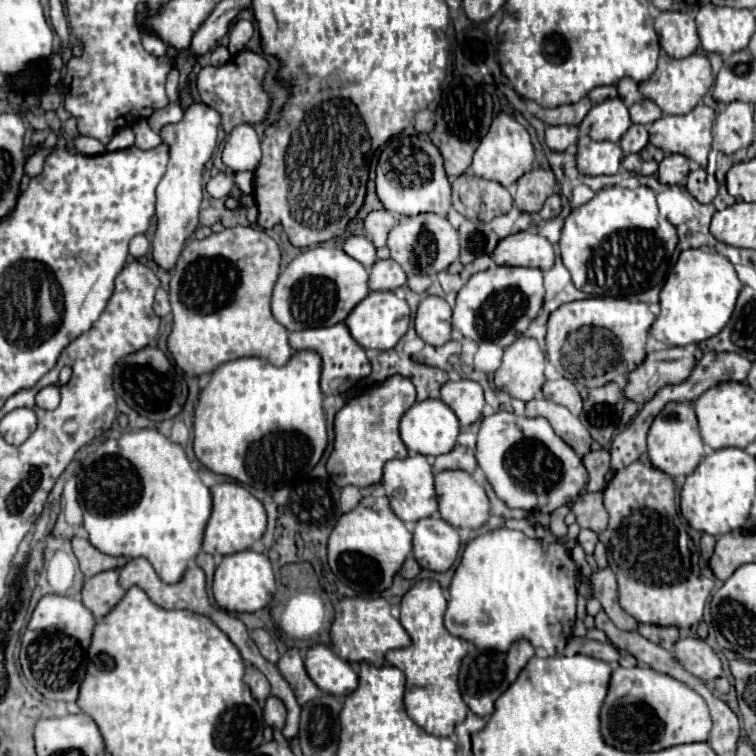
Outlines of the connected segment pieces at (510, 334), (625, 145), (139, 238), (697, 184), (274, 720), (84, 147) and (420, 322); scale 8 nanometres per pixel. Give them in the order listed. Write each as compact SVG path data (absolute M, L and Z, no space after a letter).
M497 266L473 274L467 284L457 294L457 304L453 308L453 328L457 328L465 338L475 342L493 342L501 348L511 346L537 318L543 306L543 272L537 268L511 268Z
M631 124L631 128L623 134L619 146L625 154L631 154L631 152L641 152L645 148L649 140L649 134L647 134L647 128L643 124Z
M137 234L131 242L129 242L129 254L133 256L133 258L141 258L141 256L145 256L149 252L149 242L147 242L147 238L143 236L143 234Z
M699 168L695 172L689 174L689 180L687 180L687 190L691 192L691 196L701 202L701 204L707 204L711 202L718 194L718 182L716 177L708 174Z
M269 696L267 704L265 704L265 710L263 710L263 718L265 718L265 722L271 728L281 730L285 726L285 720L287 720L287 708L285 708L285 704L279 698Z
M79 136L79 138L75 140L75 148L77 148L79 152L87 154L87 156L97 156L97 154L103 154L103 152L107 150L105 144L101 144L99 140L89 138L89 136Z
M427 296L417 310L415 330L431 346L443 346L451 340L451 306L439 296Z

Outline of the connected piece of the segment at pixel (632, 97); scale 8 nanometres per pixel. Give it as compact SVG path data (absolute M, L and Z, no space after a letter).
M623 78L623 80L617 84L617 88L619 88L619 98L627 104L627 108L629 108L631 104L643 100L643 94L639 92L637 84L635 84L631 78Z

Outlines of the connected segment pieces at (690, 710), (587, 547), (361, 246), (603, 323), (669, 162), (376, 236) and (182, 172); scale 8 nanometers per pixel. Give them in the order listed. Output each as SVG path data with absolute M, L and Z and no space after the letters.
M619 666L613 670L609 694L601 708L601 732L605 742L619 750L655 752L677 744L705 742L711 732L711 716L705 700L687 684L647 666Z
M581 530L579 532L579 544L583 546L583 550L587 552L587 554L593 554L593 550L595 550L595 544L597 544L597 534L593 532L593 530Z
M351 236L345 240L343 244L343 250L359 260L365 268L371 268L375 262L377 262L377 256L375 256L375 246L371 244L371 240L367 236Z
M587 298L569 302L549 316L545 338L549 362L575 384L587 388L605 386L617 376L629 374L645 360L645 344L653 320L655 316L647 304L627 298Z
M671 154L659 162L657 180L661 184L685 184L687 174L689 174L689 160L681 154Z
M379 210L379 212L371 212L367 218L365 218L365 230L367 230L367 236L373 240L373 244L377 248L383 248L385 242L387 242L387 234L391 232L391 228L397 224L395 216L387 210Z
M191 104L187 110L185 110L185 116L179 124L169 124L161 130L161 136L163 136L163 142L169 144L171 148L171 154L169 154L169 164L167 164L167 172L165 176L161 178L159 186L157 186L157 230L155 230L155 236L153 236L153 260L159 268L171 272L175 268L175 262L183 250L183 244L185 240L195 232L197 224L199 224L199 206L201 206L201 198L203 198L203 188L201 188L201 180L203 180L203 168L205 168L205 162L211 160L211 154L215 150L215 144L217 144L217 128L221 124L221 116L219 112L215 112L213 108L205 106L205 104Z

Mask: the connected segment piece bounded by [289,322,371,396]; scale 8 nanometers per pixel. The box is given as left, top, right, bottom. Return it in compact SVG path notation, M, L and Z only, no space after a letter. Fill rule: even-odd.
M343 322L329 326L329 328L307 328L307 330L299 330L299 332L291 332L289 344L293 350L313 350L313 352L321 354L321 358L323 358L321 390L327 396L347 394L349 388L353 390L359 384L359 380L363 380L371 374L371 362L365 354L365 348L361 348L353 340L349 328Z

